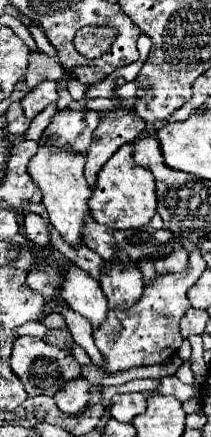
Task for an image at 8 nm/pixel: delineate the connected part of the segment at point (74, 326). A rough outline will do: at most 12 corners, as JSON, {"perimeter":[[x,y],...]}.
{"perimeter":[[61,307],[69,331],[91,363],[101,367],[103,355],[93,343],[93,329],[71,307]]}

